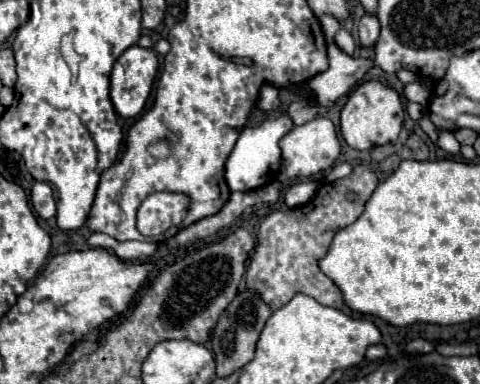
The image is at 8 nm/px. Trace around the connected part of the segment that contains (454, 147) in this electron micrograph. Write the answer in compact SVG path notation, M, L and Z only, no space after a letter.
M441 131L441 135L439 135L439 147L441 147L443 151L451 153L451 155L457 155L459 149L461 149L459 141L457 141L449 131Z

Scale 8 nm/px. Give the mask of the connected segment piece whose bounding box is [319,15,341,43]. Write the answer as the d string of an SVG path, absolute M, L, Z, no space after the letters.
M321 15L321 17L319 17L319 21L321 21L321 27L323 27L323 31L325 31L327 43L331 43L331 41L333 41L333 37L335 37L335 33L337 33L337 29L341 27L341 25L339 25L339 21L337 21L335 17L331 17L331 15Z

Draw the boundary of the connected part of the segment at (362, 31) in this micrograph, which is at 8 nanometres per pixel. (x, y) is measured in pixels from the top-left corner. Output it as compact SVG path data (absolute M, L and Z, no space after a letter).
M363 15L359 19L359 41L363 47L373 47L379 39L379 21L377 17Z

